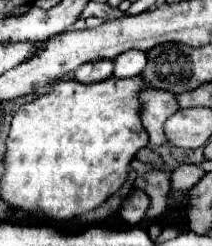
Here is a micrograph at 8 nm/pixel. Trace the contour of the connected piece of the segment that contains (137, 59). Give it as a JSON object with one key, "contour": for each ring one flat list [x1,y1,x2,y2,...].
{"contour":[[126,51,114,59,114,77,116,79,128,79,140,75,144,69,144,51]]}

